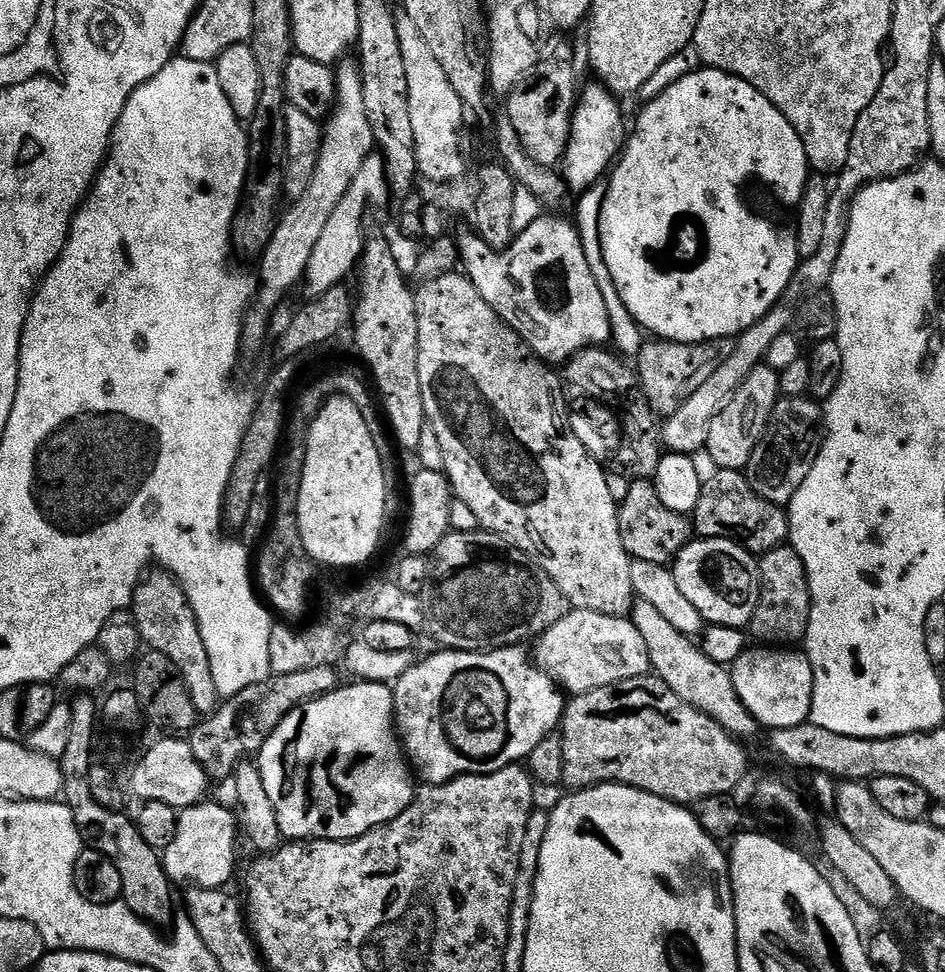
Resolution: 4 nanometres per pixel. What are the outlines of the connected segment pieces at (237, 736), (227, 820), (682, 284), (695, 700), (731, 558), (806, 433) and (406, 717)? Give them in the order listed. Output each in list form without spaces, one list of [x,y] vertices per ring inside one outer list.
[[[315,665],[313,668],[300,670],[294,674],[271,675],[267,680],[258,682],[254,686],[246,686],[246,690],[227,697],[215,712],[201,719],[190,733],[190,743],[194,750],[194,758],[198,758],[209,781],[227,781],[238,765],[259,754],[266,738],[270,738],[272,731],[280,725],[282,718],[286,718],[286,714],[290,714],[292,708],[301,707],[310,700],[316,700],[319,696],[334,691],[338,686],[336,671],[337,669],[330,665]]]
[[[201,802],[189,808],[179,809],[178,834],[174,842],[162,849],[164,869],[173,885],[192,885],[197,888],[225,887],[236,864],[236,836],[238,840],[238,816],[235,811],[220,804]]]
[[[704,66],[678,78],[674,86],[662,90],[658,98],[647,101],[643,107],[640,117],[636,120],[636,129],[633,132],[631,129],[606,180],[605,200],[602,202],[600,218],[601,252],[605,256],[605,264],[609,267],[610,276],[618,294],[621,295],[622,302],[645,333],[653,332],[653,337],[673,340],[676,344],[697,344],[703,340],[735,337],[754,326],[754,322],[758,322],[771,308],[777,307],[783,301],[780,299],[783,298],[784,291],[787,293],[791,289],[796,267],[801,262],[796,237],[776,232],[774,228],[764,224],[764,221],[756,220],[756,214],[750,212],[750,190],[754,190],[754,182],[764,182],[769,183],[777,195],[783,196],[785,200],[804,196],[810,179],[810,165],[806,150],[802,146],[802,138],[796,133],[794,126],[790,126],[782,110],[778,110],[778,106],[770,102],[770,98],[766,98],[742,78],[731,76],[729,72],[723,72],[720,68]]]
[[[637,599],[632,605],[630,619],[638,634],[642,634],[642,642],[646,642],[651,671],[660,676],[662,682],[666,682],[666,686],[670,686],[670,690],[682,698],[682,702],[702,710],[702,714],[714,718],[714,722],[718,722],[718,726],[722,726],[732,736],[748,742],[758,731],[758,725],[742,698],[738,698],[731,671],[710,659],[693,637],[682,634],[682,630],[667,621],[651,602]]]
[[[693,538],[676,555],[670,567],[674,574],[674,582],[678,582],[678,590],[686,594],[686,600],[694,605],[694,610],[698,610],[698,614],[702,614],[702,618],[709,625],[730,626],[741,630],[751,625],[760,597],[760,565],[757,557],[745,550],[741,544],[735,544],[722,538],[710,538],[709,540]]]
[[[808,396],[780,399],[746,469],[752,489],[762,498],[786,506],[794,498],[798,486],[806,482],[806,474],[810,474],[820,453],[821,439],[822,408],[815,399]]]
[[[523,647],[499,648],[493,652],[454,652],[451,650],[436,650],[433,656],[417,659],[406,674],[397,680],[394,685],[394,695],[396,697],[396,714],[394,723],[398,729],[399,739],[402,747],[414,769],[415,775],[420,776],[429,785],[445,784],[448,780],[453,780],[455,776],[473,776],[474,774],[490,774],[503,768],[513,767],[517,762],[527,761],[529,754],[546,737],[553,735],[559,729],[560,722],[564,718],[566,707],[566,696],[559,684],[553,682],[541,668],[536,667],[533,657],[524,653]]]

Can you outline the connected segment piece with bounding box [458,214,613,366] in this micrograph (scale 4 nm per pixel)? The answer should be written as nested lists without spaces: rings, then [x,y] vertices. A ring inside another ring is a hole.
[[[541,214],[526,231],[519,233],[509,248],[493,252],[475,231],[458,236],[459,263],[472,285],[486,302],[532,348],[539,359],[560,366],[580,353],[583,348],[604,346],[613,339],[606,301],[598,282],[591,273],[584,253],[579,227],[560,216]]]

